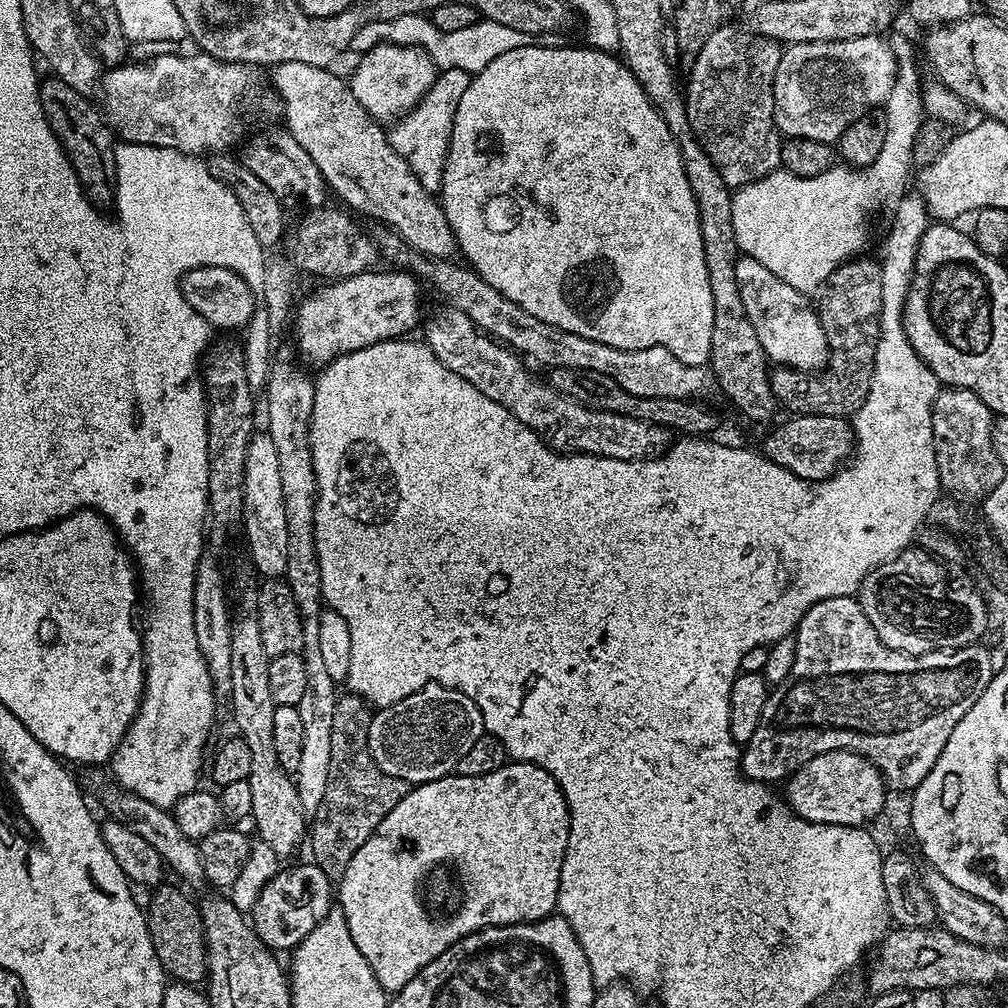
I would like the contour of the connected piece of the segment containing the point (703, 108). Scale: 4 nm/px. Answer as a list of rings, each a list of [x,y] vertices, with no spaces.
[[[721,26],[707,41],[705,41],[700,50],[695,53],[696,61],[692,64],[692,73],[688,76],[688,96],[686,92],[686,103],[688,107],[689,120],[692,123],[693,130],[696,132],[697,139],[704,147],[706,154],[709,155],[713,163],[721,170],[727,168],[744,168],[747,164],[752,164],[768,148],[768,139],[774,133],[774,121],[772,114],[774,112],[774,94],[772,93],[772,84],[775,82],[775,68],[779,66],[781,56],[781,45],[777,43],[771,35],[756,32],[747,32],[744,28],[732,28],[733,26]]]

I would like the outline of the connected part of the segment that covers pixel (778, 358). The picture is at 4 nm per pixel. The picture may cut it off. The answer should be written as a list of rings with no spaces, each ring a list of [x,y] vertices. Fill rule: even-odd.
[[[752,276],[752,280],[744,284],[741,298],[765,357],[773,365],[810,374],[815,368],[823,369],[829,363],[827,336],[820,327],[819,320],[812,308],[806,306],[801,294],[786,282],[768,280],[768,288],[764,288],[764,284]]]

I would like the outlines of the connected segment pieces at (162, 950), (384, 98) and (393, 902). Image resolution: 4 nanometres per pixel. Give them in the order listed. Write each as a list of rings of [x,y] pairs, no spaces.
[[[176,886],[160,888],[153,894],[148,908],[146,904],[146,919],[156,956],[165,973],[185,986],[203,985],[208,975],[208,954],[204,944],[203,920],[193,897]]]
[[[389,44],[374,47],[359,57],[360,62],[348,85],[369,116],[376,120],[393,119],[408,112],[422,99],[434,81],[434,74],[421,57],[417,49]]]
[[[506,762],[498,770],[490,770],[490,774],[478,774],[477,776],[457,776],[449,774],[441,780],[431,780],[425,784],[409,787],[408,792],[401,798],[396,806],[377,826],[368,841],[362,845],[350,858],[344,875],[339,877],[340,902],[338,908],[344,912],[346,926],[349,927],[350,936],[354,940],[357,950],[373,971],[374,978],[380,983],[385,993],[395,994],[415,981],[419,972],[427,966],[431,960],[436,960],[451,944],[488,928],[491,924],[516,924],[523,926],[534,924],[537,920],[545,920],[547,916],[557,911],[556,899],[560,889],[560,875],[562,874],[562,862],[568,845],[568,803],[558,786],[558,782],[544,768],[537,764],[527,762]]]

